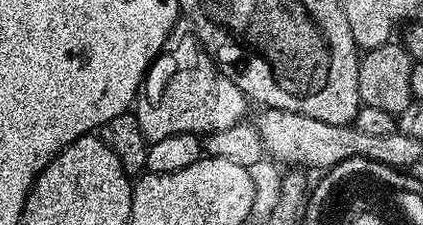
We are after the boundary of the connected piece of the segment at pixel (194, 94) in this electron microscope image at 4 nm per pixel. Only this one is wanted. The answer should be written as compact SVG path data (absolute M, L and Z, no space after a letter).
M182 17L168 33L162 54L150 64L132 114L140 121L147 144L172 137L172 133L192 133L199 137L229 129L247 118L246 94L218 68L212 56L198 42L189 19Z

